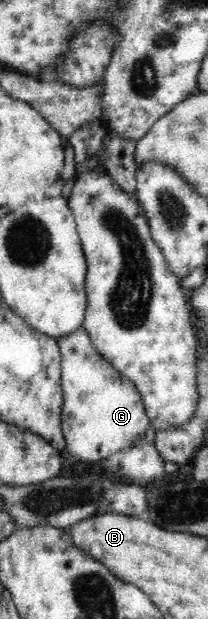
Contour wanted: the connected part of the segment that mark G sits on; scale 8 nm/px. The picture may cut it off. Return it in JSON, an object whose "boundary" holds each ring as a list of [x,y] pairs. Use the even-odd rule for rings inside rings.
{"boundary":[[[76,329],[58,341],[61,352],[61,378],[63,405],[61,406],[61,427],[65,438],[64,452],[75,456],[81,462],[99,462],[106,456],[122,452],[132,446],[153,444],[156,430],[147,416],[144,401],[128,377],[116,372],[110,363],[98,354],[92,346],[90,335],[83,329]]]}

